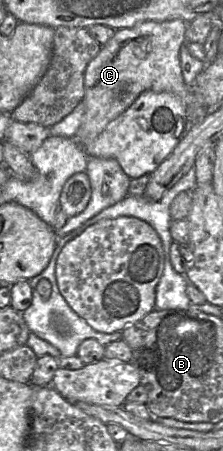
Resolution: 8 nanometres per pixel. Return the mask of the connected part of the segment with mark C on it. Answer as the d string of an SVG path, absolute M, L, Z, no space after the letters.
M175 19L164 22L146 21L131 28L115 30L113 37L101 47L100 52L89 62L85 70L85 113L75 136L80 145L95 139L146 90L172 93L181 99L187 110L194 99L194 92L183 80L179 58L180 47L187 42L186 26L187 22Z

